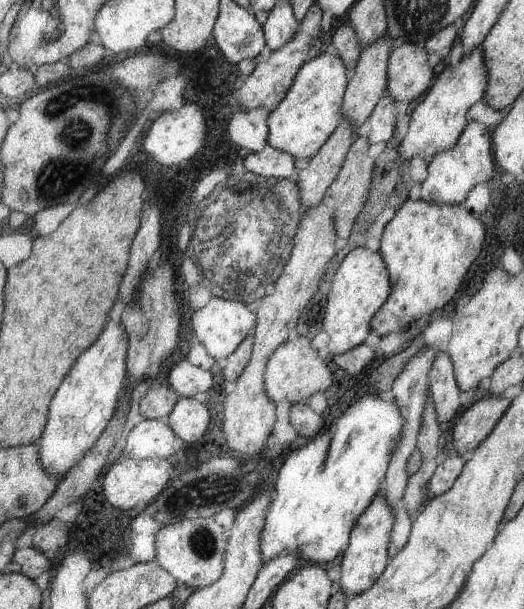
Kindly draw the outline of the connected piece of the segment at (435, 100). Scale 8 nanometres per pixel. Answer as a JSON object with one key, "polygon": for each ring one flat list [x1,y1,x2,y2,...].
{"polygon":[[481,47,474,48,468,55,463,56,455,67,442,64,441,68,443,71,441,76,436,78,436,84,411,112,407,135,398,145,398,153,404,161,409,162,415,156,421,156,430,163,436,154,452,149,468,128,467,111,484,98,488,74]]}

